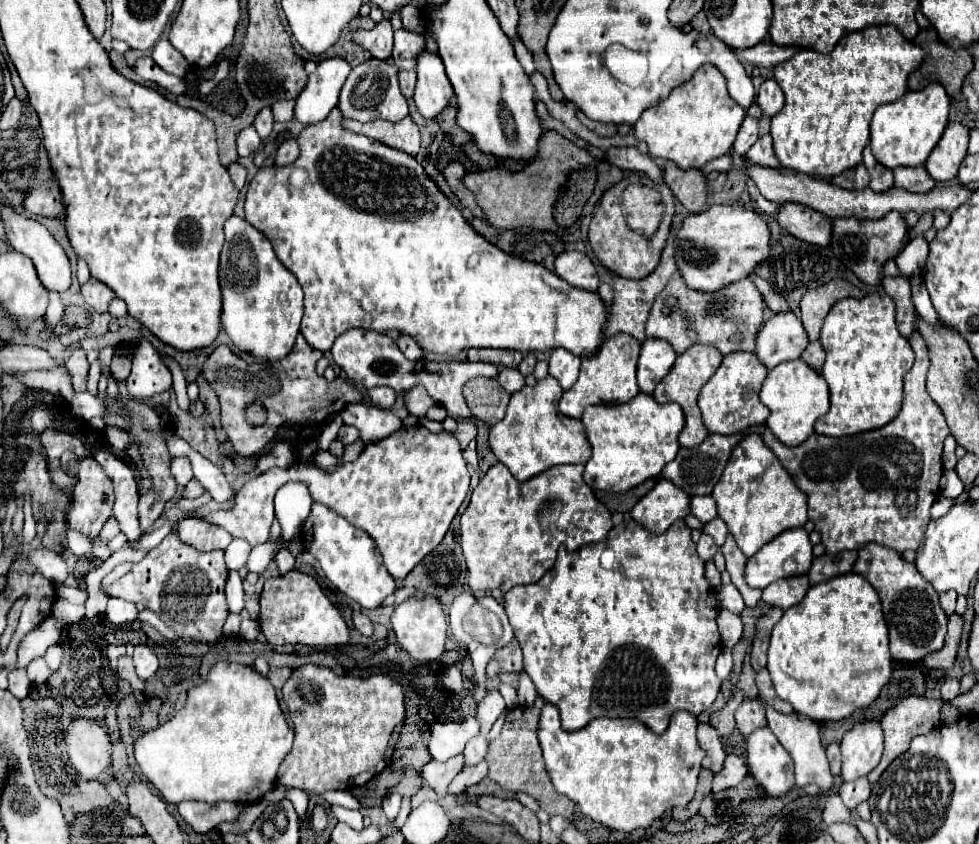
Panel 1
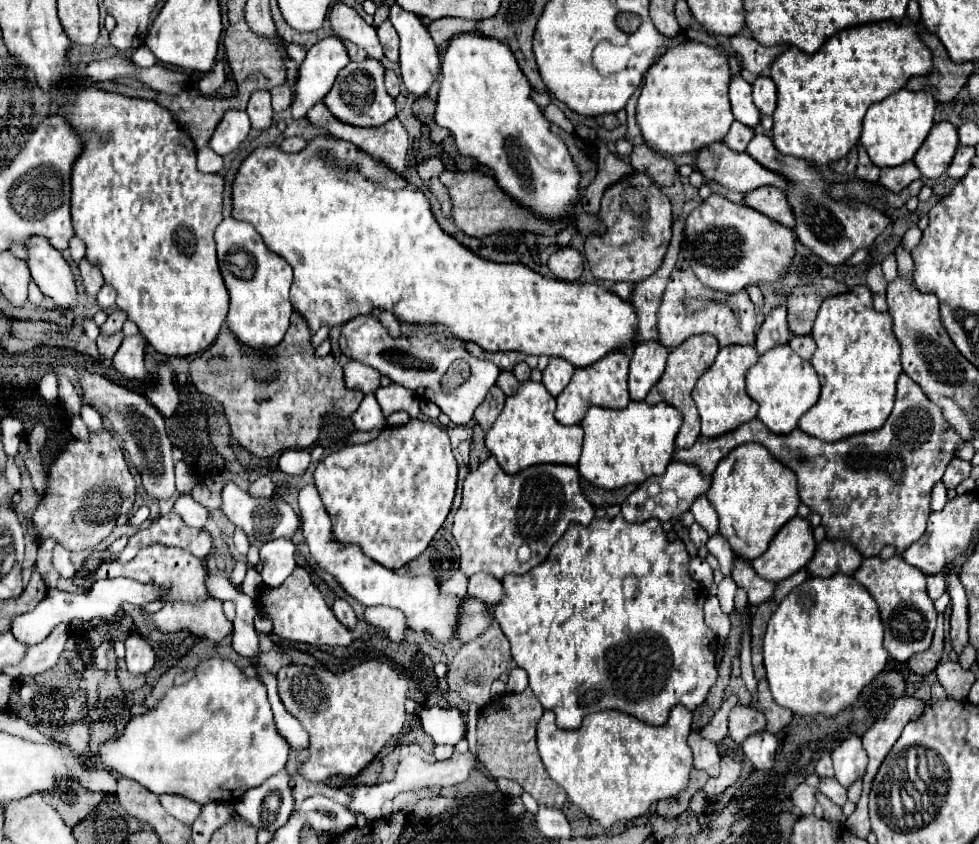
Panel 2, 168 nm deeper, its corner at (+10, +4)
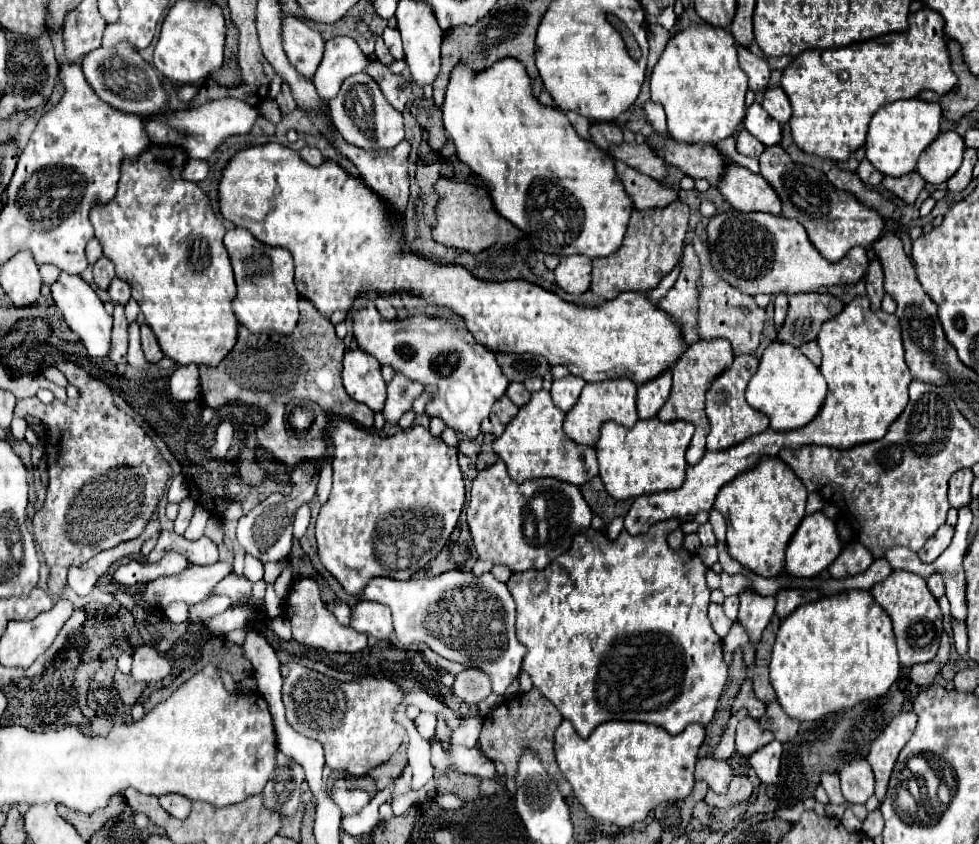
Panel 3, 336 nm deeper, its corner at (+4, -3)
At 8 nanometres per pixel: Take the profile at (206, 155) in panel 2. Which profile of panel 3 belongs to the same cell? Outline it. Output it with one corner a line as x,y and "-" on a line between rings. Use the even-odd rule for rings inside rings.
188,159
184,171
182,171
182,177
188,179
188,181
204,181
210,173
210,165
202,159

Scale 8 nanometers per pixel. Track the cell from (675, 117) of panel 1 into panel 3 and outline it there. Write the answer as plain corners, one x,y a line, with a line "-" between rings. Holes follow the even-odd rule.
686,27
662,53
650,77
650,101
660,103
668,119
668,135
684,143
718,143
732,137
744,119
748,79
738,67
736,41
720,27

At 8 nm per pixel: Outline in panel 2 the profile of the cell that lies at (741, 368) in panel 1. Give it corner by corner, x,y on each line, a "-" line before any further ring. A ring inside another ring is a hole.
738,344
724,346
720,348
716,362
698,380
692,398
698,406
702,418
702,434
706,438
724,436
724,432
732,432
732,428
738,428
740,424
746,424
748,420
756,418
758,404
744,390
744,376
750,370
750,366
756,364
756,360
758,352
754,346
738,346

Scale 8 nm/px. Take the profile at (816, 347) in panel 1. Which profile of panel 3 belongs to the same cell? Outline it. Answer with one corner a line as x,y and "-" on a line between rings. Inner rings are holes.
810,341
810,343
806,343
806,345
802,345
800,347
800,351
814,363
814,365
820,365
820,359
822,359
822,355
820,355
820,347
818,347
818,343
816,341

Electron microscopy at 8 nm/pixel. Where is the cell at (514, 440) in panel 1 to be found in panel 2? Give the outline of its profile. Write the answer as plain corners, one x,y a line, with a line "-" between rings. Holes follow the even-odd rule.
524,382
514,396
506,398
504,410
486,434
486,448
496,456
506,474
518,474
534,464
576,466
584,432
582,426
564,426
554,418
556,400
542,382
-
552,408
552,410
550,410

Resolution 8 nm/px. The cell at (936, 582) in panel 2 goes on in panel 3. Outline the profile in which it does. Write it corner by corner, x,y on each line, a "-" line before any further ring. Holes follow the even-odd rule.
932,575
926,583
928,583
930,593
932,593
936,599
940,599
940,597
944,595
944,583
942,583
942,577
940,577
940,575

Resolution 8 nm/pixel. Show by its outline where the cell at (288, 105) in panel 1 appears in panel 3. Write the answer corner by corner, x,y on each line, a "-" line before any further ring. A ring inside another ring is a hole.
282,83
282,89
280,89
278,97
276,97
276,103
280,105
280,111
282,111
284,115
286,115
286,113
292,113
292,111
296,109
296,103
294,103
294,99
292,99
290,87
288,87
286,83

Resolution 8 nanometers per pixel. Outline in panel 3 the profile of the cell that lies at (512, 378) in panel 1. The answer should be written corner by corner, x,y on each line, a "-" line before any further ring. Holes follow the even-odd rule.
510,383
506,395
508,395
518,407
522,407
522,405
526,405
526,403
530,401
530,393
524,389
522,383

